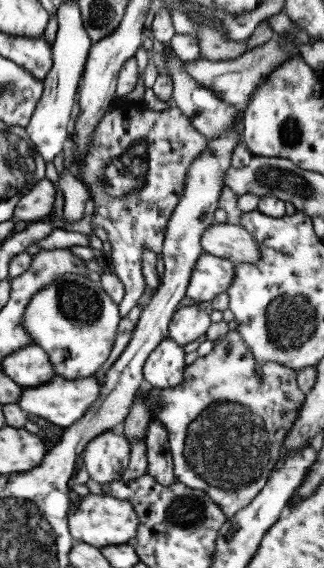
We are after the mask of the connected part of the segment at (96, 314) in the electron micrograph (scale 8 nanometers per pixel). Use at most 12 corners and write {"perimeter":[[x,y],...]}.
{"perimeter":[[79,274],[31,296],[21,326],[54,375],[92,377],[117,303]]}

